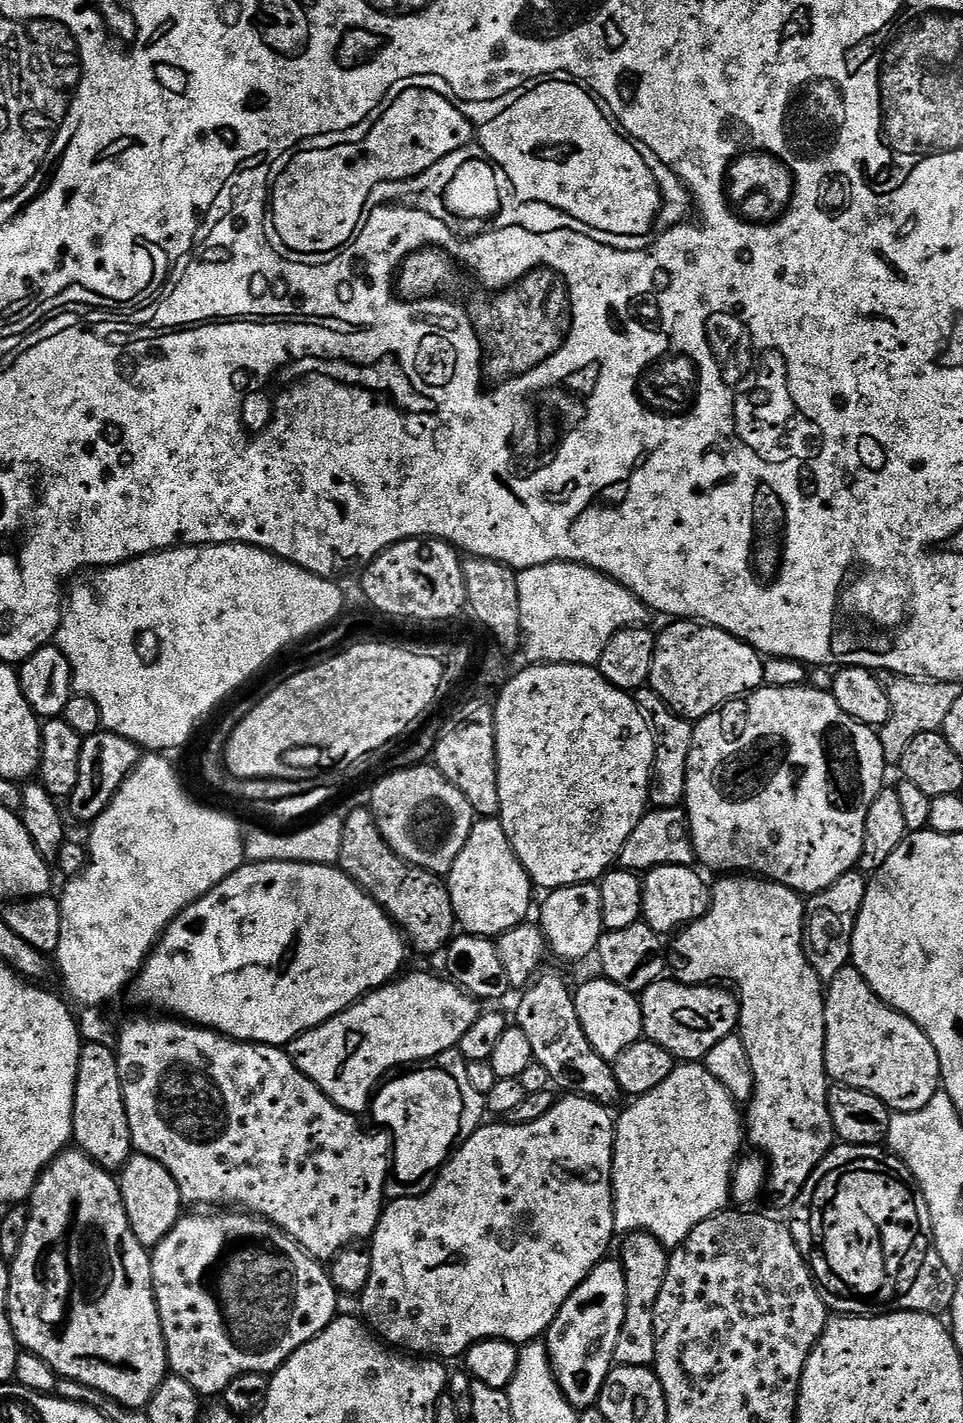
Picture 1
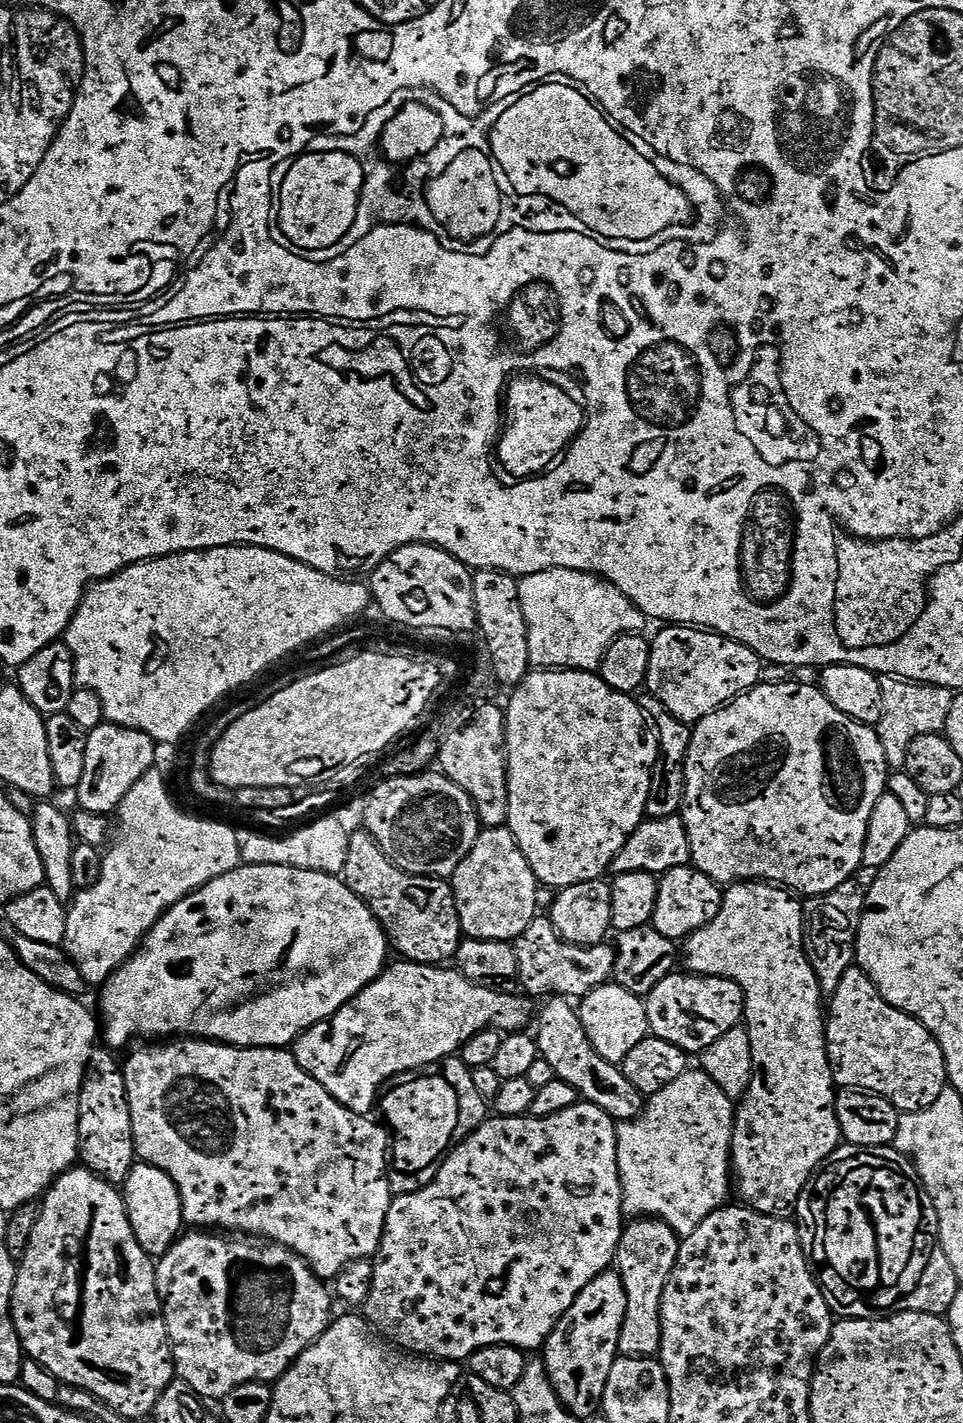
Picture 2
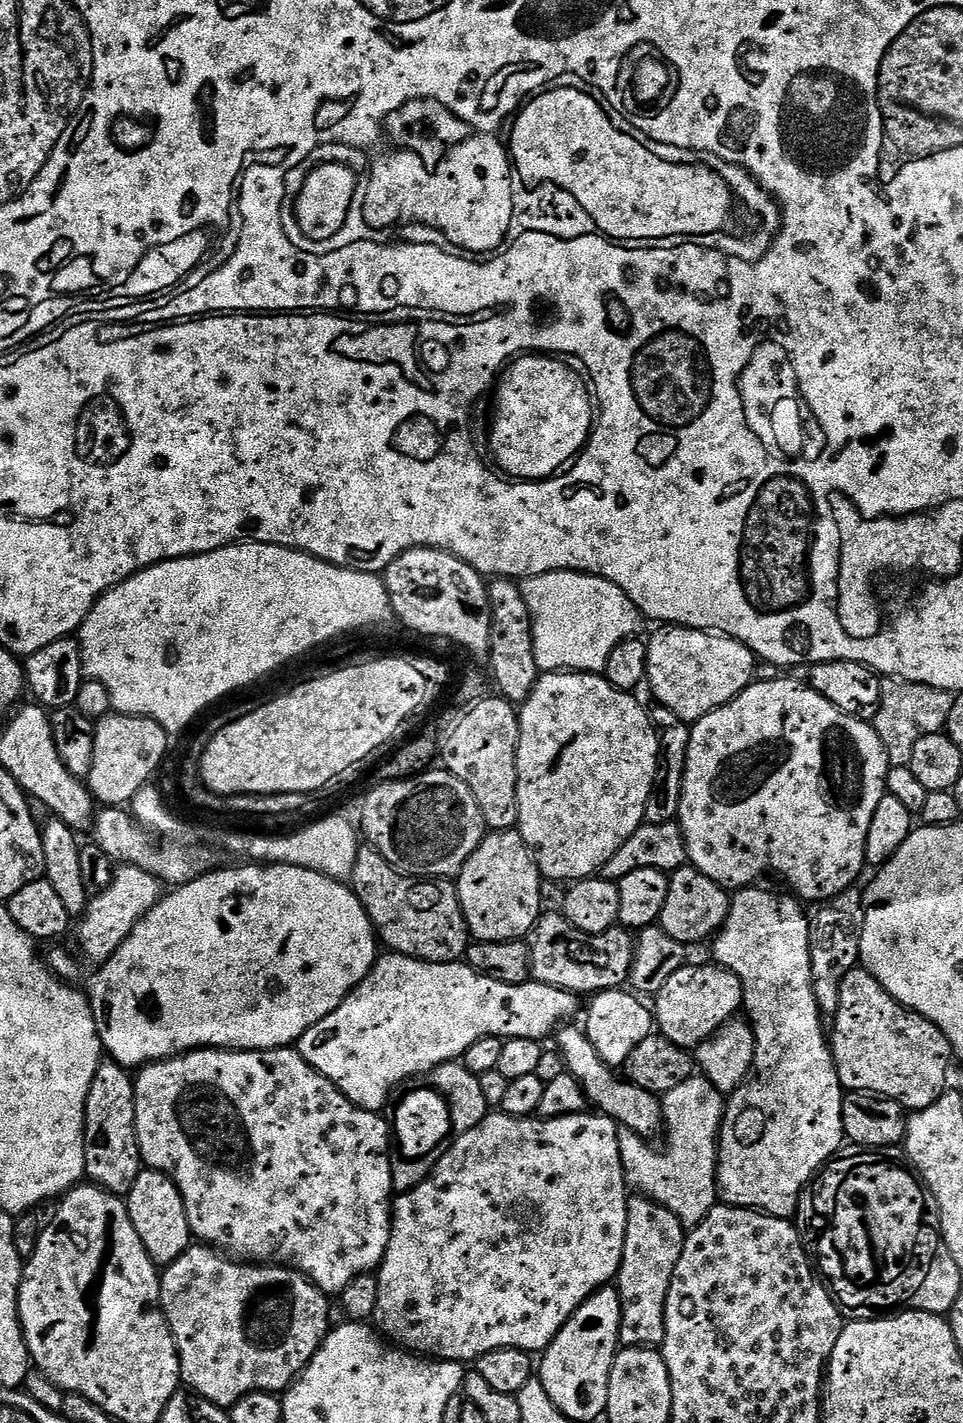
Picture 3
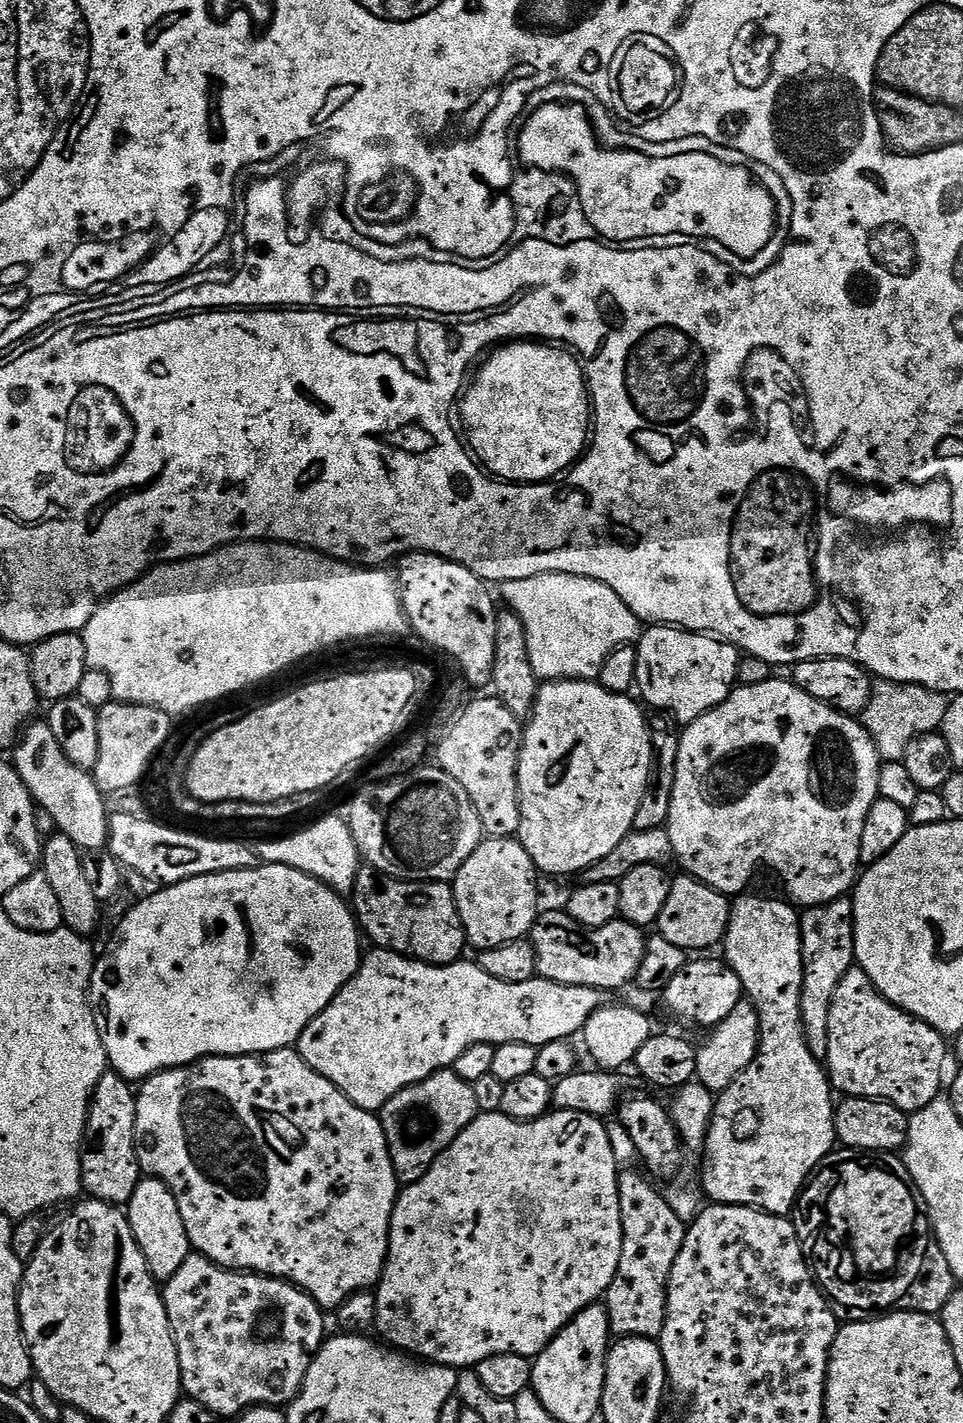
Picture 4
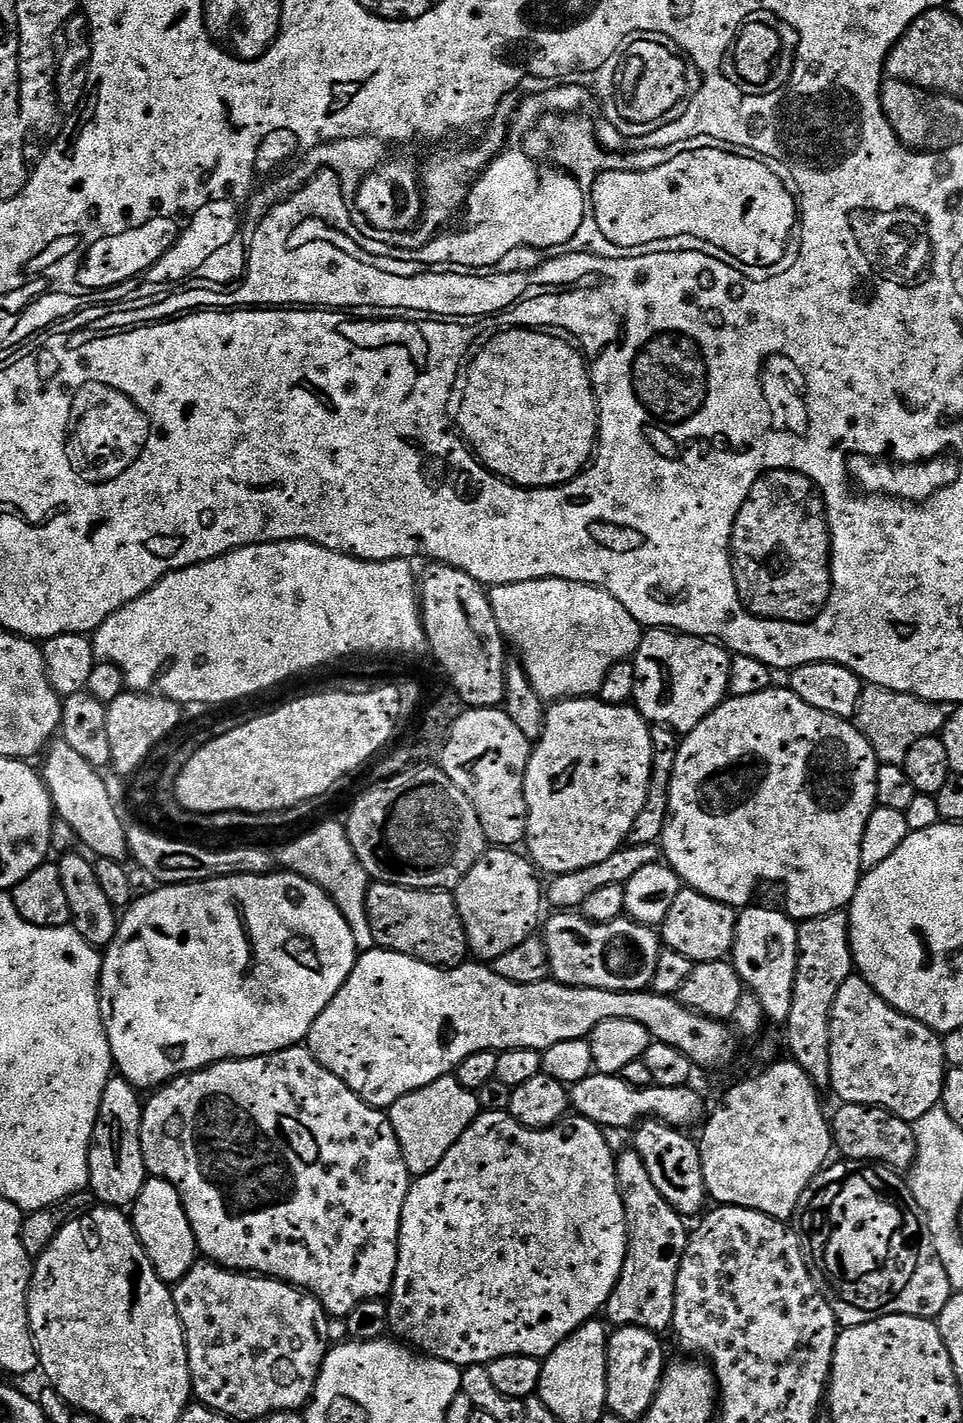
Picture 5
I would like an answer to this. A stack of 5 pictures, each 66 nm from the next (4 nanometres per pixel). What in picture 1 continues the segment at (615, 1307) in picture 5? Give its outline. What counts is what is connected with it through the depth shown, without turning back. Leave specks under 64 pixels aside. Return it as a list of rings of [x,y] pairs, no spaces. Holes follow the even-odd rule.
[[[630,1232],[623,1237],[622,1263],[626,1274],[626,1318],[618,1338],[615,1363],[646,1368],[656,1362],[656,1303],[668,1273],[669,1249],[648,1232]]]

